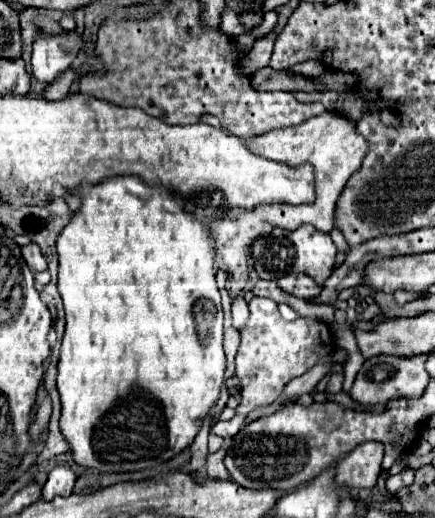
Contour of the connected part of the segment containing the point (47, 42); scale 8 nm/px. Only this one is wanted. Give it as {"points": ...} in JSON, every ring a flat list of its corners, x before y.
{"points":[[76,32,72,34,36,34,32,52,32,76,42,84,52,84,64,70,70,68,76,58,82,40]]}

